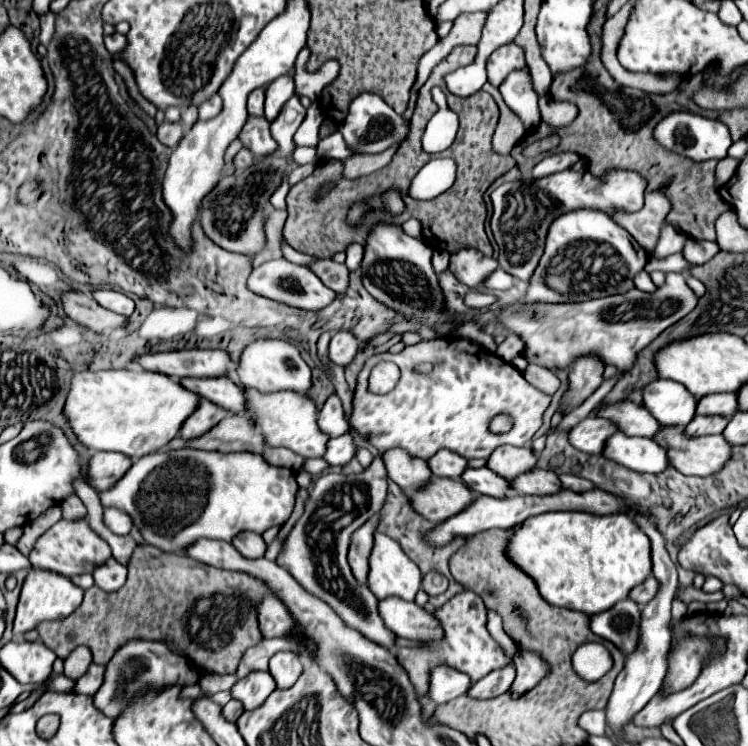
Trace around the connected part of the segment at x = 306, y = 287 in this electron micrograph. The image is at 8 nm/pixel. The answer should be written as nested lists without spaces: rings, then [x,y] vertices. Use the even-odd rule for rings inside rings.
[[[274,259],[274,261],[268,261],[260,267],[256,267],[252,273],[250,273],[250,279],[248,279],[248,287],[262,295],[262,297],[268,297],[268,299],[274,299],[274,301],[280,301],[280,303],[286,303],[290,307],[300,307],[300,309],[322,309],[326,305],[330,305],[334,299],[336,299],[336,293],[330,291],[312,271],[310,267],[302,267],[302,265],[294,265],[286,259]]]

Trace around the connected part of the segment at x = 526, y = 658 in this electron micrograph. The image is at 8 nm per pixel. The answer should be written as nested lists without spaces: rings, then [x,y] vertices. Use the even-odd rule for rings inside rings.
[[[520,647],[514,657],[514,663],[516,663],[516,679],[510,691],[518,695],[524,695],[526,691],[530,691],[548,673],[548,667],[546,663],[542,663],[540,657],[534,657],[532,653],[522,651]]]

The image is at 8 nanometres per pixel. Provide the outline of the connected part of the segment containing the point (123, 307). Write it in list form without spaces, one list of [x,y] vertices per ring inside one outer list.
[[[100,289],[100,291],[94,291],[94,299],[104,307],[104,309],[110,309],[114,313],[120,313],[120,315],[126,315],[130,317],[132,311],[134,311],[134,301],[120,293],[120,291],[108,291],[108,289]]]

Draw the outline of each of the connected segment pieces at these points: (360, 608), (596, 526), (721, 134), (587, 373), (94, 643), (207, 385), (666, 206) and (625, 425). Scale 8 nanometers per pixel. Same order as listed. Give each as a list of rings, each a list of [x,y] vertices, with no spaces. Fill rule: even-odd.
[[[376,457],[372,465],[358,475],[342,475],[342,473],[320,475],[314,481],[314,487],[310,489],[304,515],[290,531],[284,551],[280,553],[276,563],[288,567],[290,573],[298,579],[298,583],[302,583],[306,591],[310,591],[324,603],[330,603],[330,607],[348,627],[360,631],[366,639],[372,639],[374,643],[396,655],[398,653],[396,637],[394,631],[390,631],[380,617],[378,599],[374,597],[374,593],[366,583],[360,583],[352,575],[348,563],[348,547],[352,533],[382,509],[386,501],[386,491],[388,491],[388,473],[380,457]]]
[[[582,511],[542,513],[524,521],[516,531],[510,557],[534,575],[540,593],[556,607],[596,615],[618,601],[652,575],[650,539],[630,515],[592,515]]]
[[[670,113],[668,119],[662,119],[662,123],[656,127],[654,137],[658,143],[670,151],[676,151],[684,157],[690,157],[694,161],[706,161],[706,159],[722,159],[726,157],[728,147],[732,145],[732,137],[728,127],[722,121],[706,119],[694,113]]]
[[[580,357],[568,373],[568,389],[560,401],[558,411],[568,415],[572,409],[582,405],[602,383],[604,365],[596,357]]]
[[[138,545],[130,559],[128,579],[122,589],[106,593],[94,585],[84,593],[82,605],[68,619],[40,623],[36,629],[44,645],[50,647],[60,659],[66,659],[74,647],[88,645],[94,655],[94,663],[106,665],[112,659],[114,651],[126,645],[128,639],[162,639],[170,649],[174,649],[174,653],[180,651],[190,659],[196,659],[198,665],[204,665],[222,675],[234,673],[242,659],[242,653],[260,641],[256,605],[262,603],[262,599],[268,595],[272,595],[270,587],[262,579],[248,573],[210,567],[206,563],[190,559],[188,555],[160,551],[154,545]]]
[[[210,377],[210,379],[184,379],[184,387],[194,391],[196,395],[228,409],[230,413],[246,411],[246,393],[240,383],[230,377]]]
[[[648,191],[646,203],[642,211],[638,213],[618,213],[614,215],[614,221],[628,229],[628,233],[638,241],[638,245],[646,253],[654,253],[654,247],[658,243],[660,229],[664,225],[666,215],[670,213],[670,201],[664,195],[664,191]]]
[[[618,403],[618,407],[606,407],[606,411],[602,411],[602,407],[596,409],[598,417],[606,417],[610,421],[616,421],[620,425],[620,429],[626,435],[638,435],[638,437],[648,437],[654,439],[654,435],[658,435],[658,431],[662,429],[662,425],[652,417],[652,413],[636,403]]]

